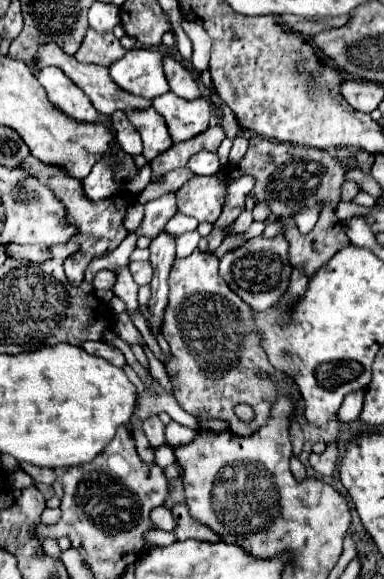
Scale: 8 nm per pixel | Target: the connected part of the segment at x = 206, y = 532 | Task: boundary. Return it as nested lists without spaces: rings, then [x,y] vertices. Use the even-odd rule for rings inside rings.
[[[175,506],[173,508],[173,516],[177,520],[177,528],[175,528],[175,536],[177,540],[205,540],[205,542],[219,542],[221,536],[211,532],[211,528],[207,528],[205,524],[199,524],[197,520],[191,518],[191,514],[187,512],[187,506]]]

